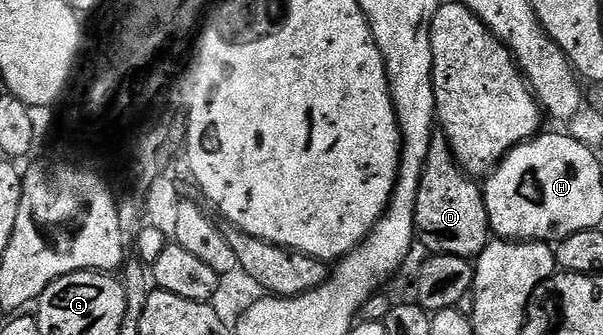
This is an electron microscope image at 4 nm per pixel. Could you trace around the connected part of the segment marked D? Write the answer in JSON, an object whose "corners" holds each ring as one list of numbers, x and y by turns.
{"corners":[[440,133,434,134,431,149,427,149,427,161,419,181,419,193,415,197,415,235,420,246,422,243,426,247,426,252,435,255,463,257,470,261,476,260,477,256,483,253,486,245,491,242,485,192,482,184,476,178,466,175,458,167,453,152,449,150,449,143]]}

